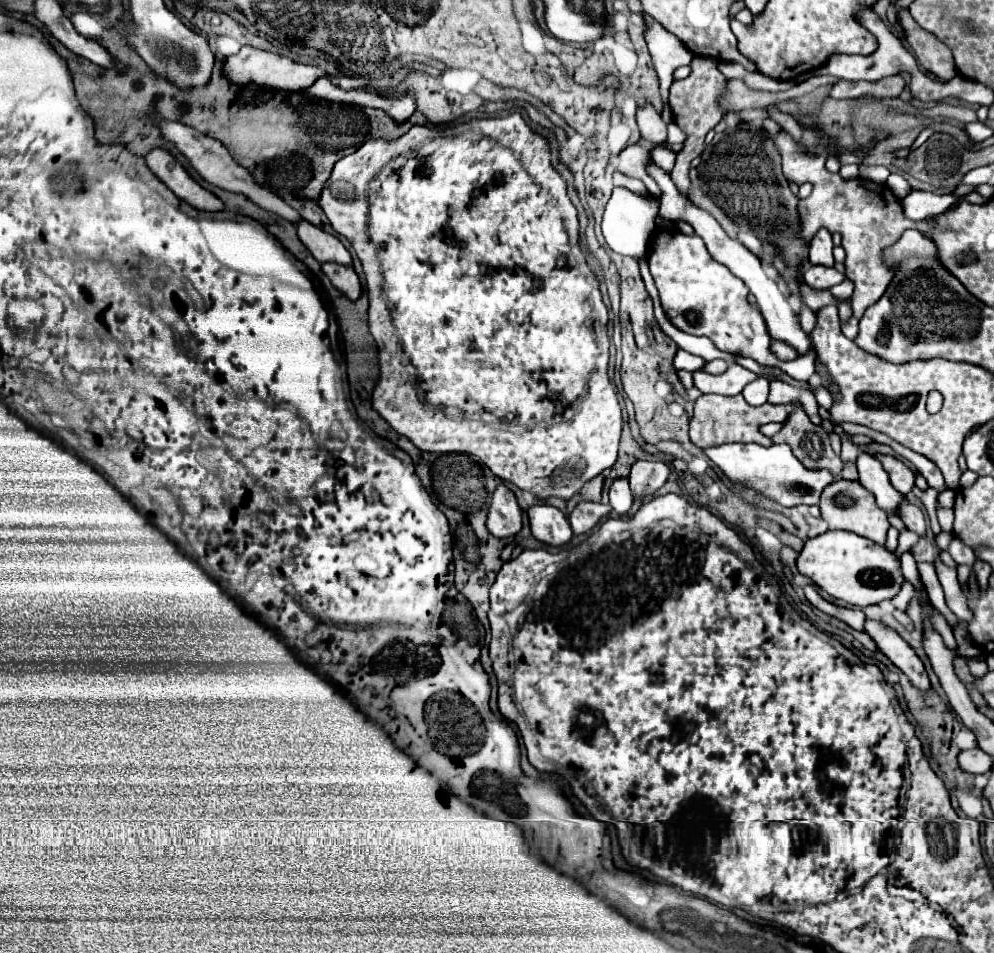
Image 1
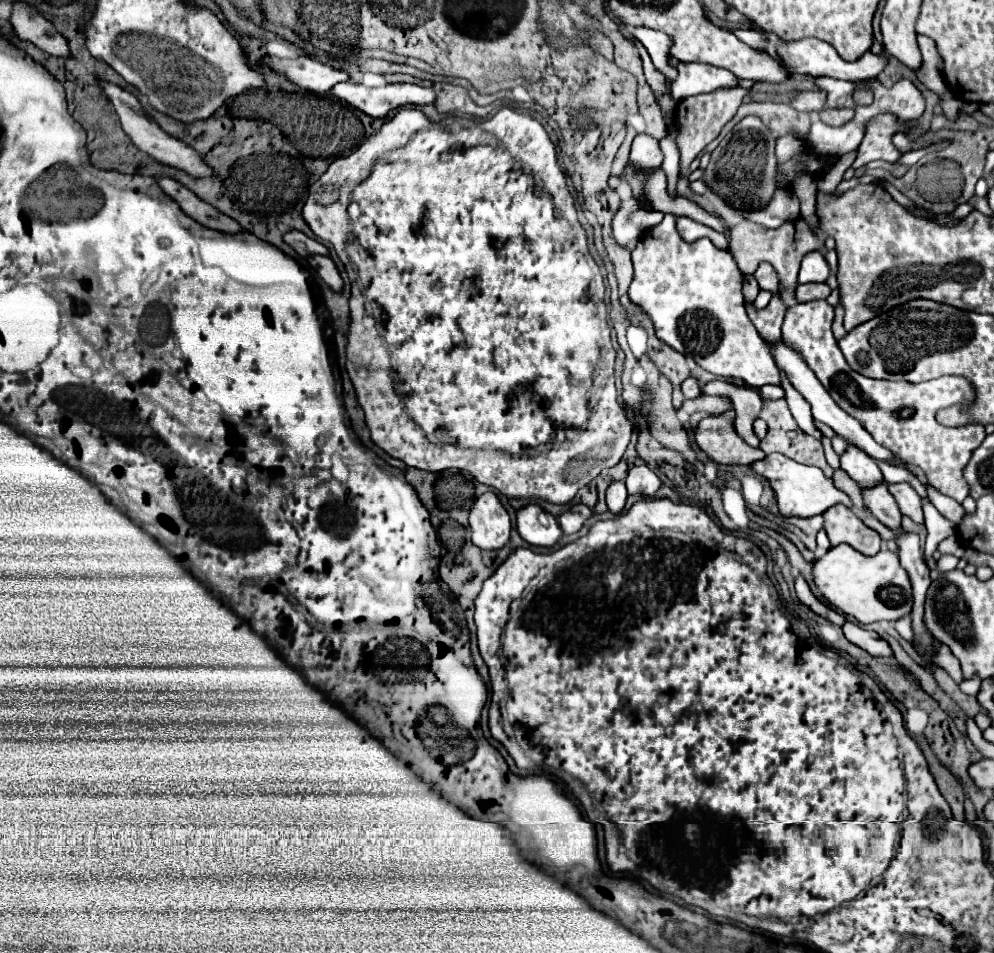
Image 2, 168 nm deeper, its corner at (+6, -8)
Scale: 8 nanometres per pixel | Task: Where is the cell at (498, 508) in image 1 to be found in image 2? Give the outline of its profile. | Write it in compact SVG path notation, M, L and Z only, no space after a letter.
M494 492L482 494L470 508L472 542L482 550L498 550L510 538L510 516Z

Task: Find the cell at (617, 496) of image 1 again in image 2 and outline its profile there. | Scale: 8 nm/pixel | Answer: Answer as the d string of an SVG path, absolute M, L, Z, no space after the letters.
M612 482L606 490L606 504L608 504L608 510L612 514L620 514L620 510L624 508L626 504L626 486L624 482Z

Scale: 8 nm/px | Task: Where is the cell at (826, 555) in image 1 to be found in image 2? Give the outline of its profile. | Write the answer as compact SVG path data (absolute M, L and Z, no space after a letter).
M848 544L834 546L832 550L828 550L828 554L824 558L816 560L814 580L816 580L816 586L820 588L820 592L838 610L856 618L860 624L872 624L872 622L880 622L880 620L894 622L894 620L900 620L912 612L912 584L908 580L908 574L904 572L904 568L898 562L898 554L890 552L890 550L882 550L876 556L864 556Z

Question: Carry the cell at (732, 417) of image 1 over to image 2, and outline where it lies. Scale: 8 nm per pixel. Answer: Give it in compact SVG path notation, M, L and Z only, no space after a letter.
M726 412L722 416L710 416L704 418L694 436L696 444L718 464L738 464L738 466L750 466L756 460L762 460L766 454L760 448L748 446L734 430L732 426L734 412Z

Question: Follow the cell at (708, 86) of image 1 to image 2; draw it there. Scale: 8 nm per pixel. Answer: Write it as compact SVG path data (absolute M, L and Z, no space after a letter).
M730 88L730 90L716 90L710 94L698 94L698 96L692 96L692 98L678 102L676 122L680 126L680 134L676 136L676 144L678 144L680 154L682 154L682 158L680 158L682 172L686 172L690 162L720 134L722 126L734 118L734 114L736 114L736 110L742 104L742 98L746 94L748 92L744 88Z

